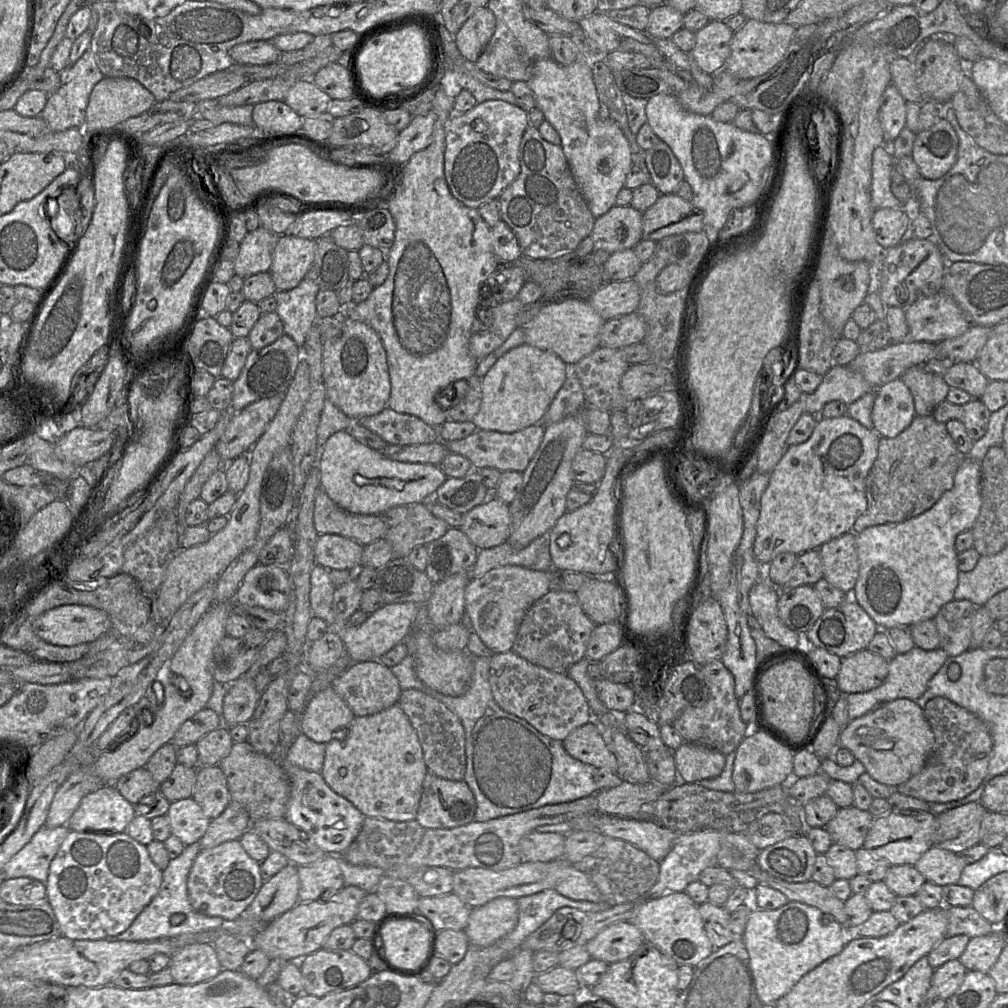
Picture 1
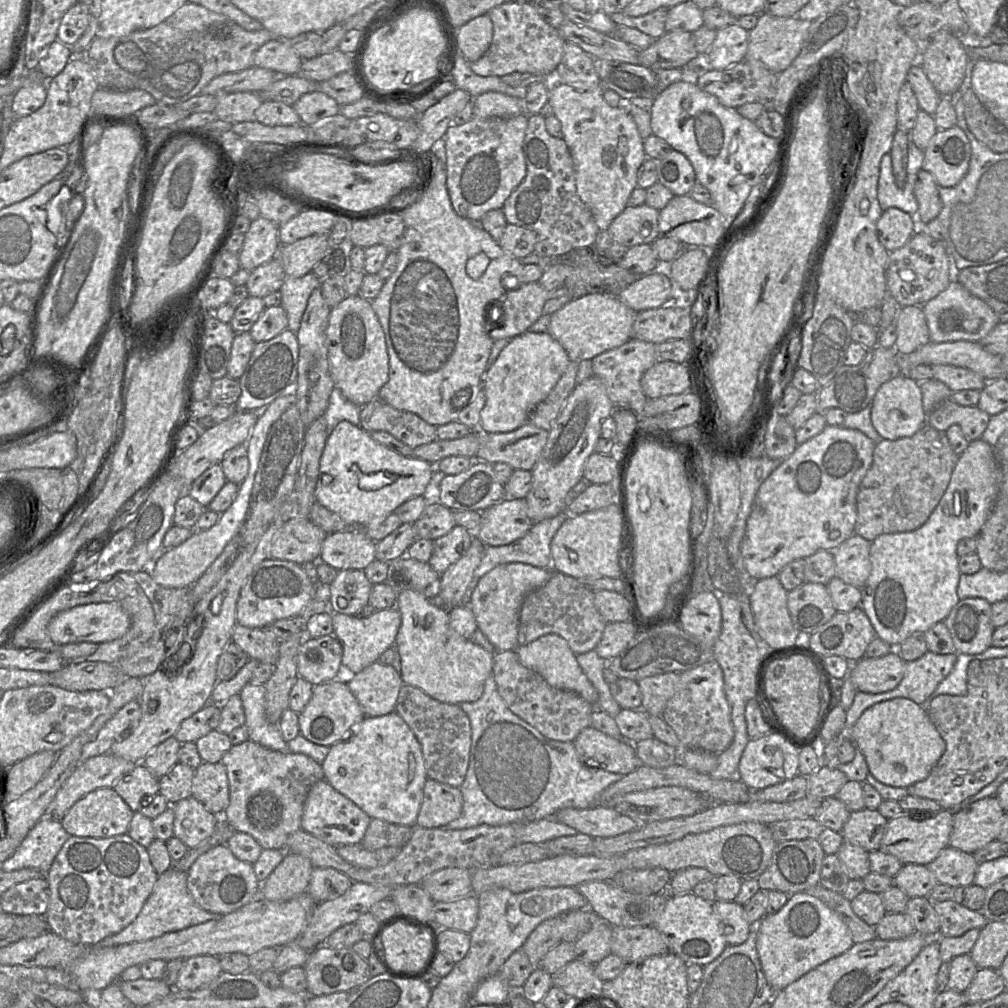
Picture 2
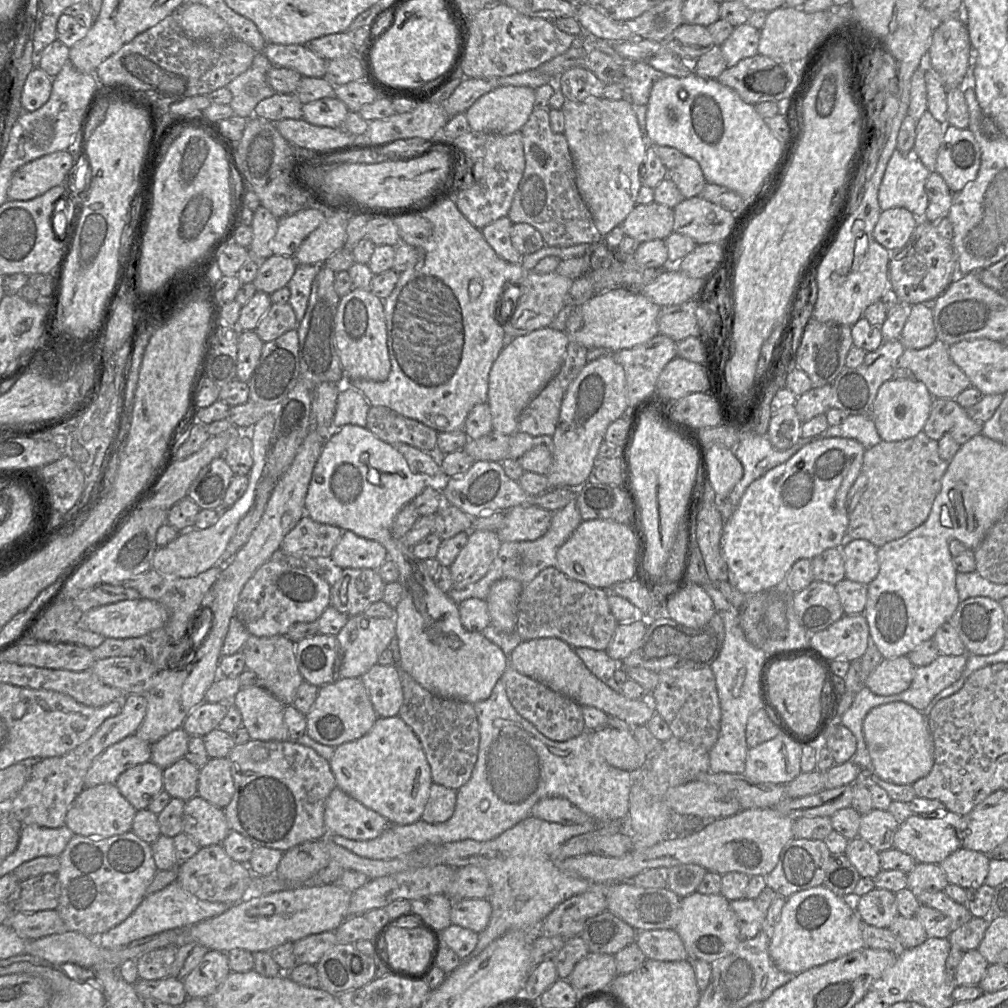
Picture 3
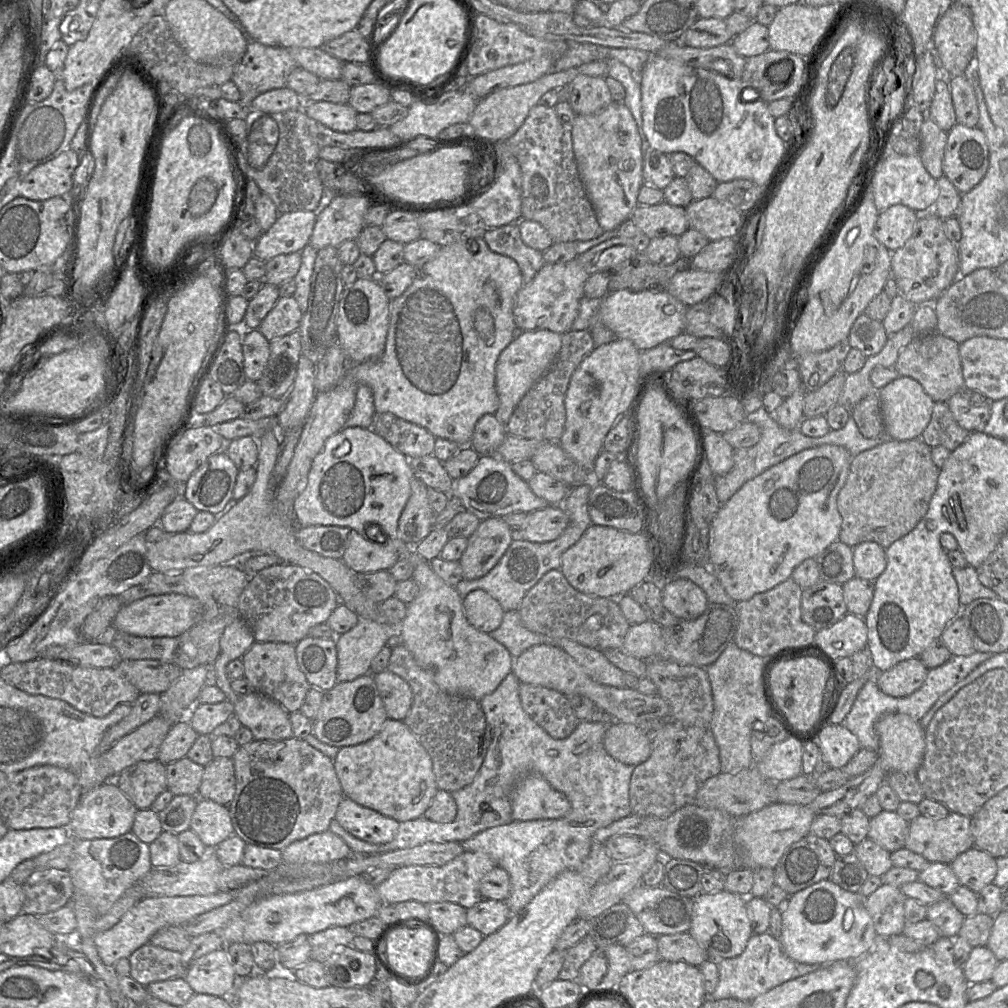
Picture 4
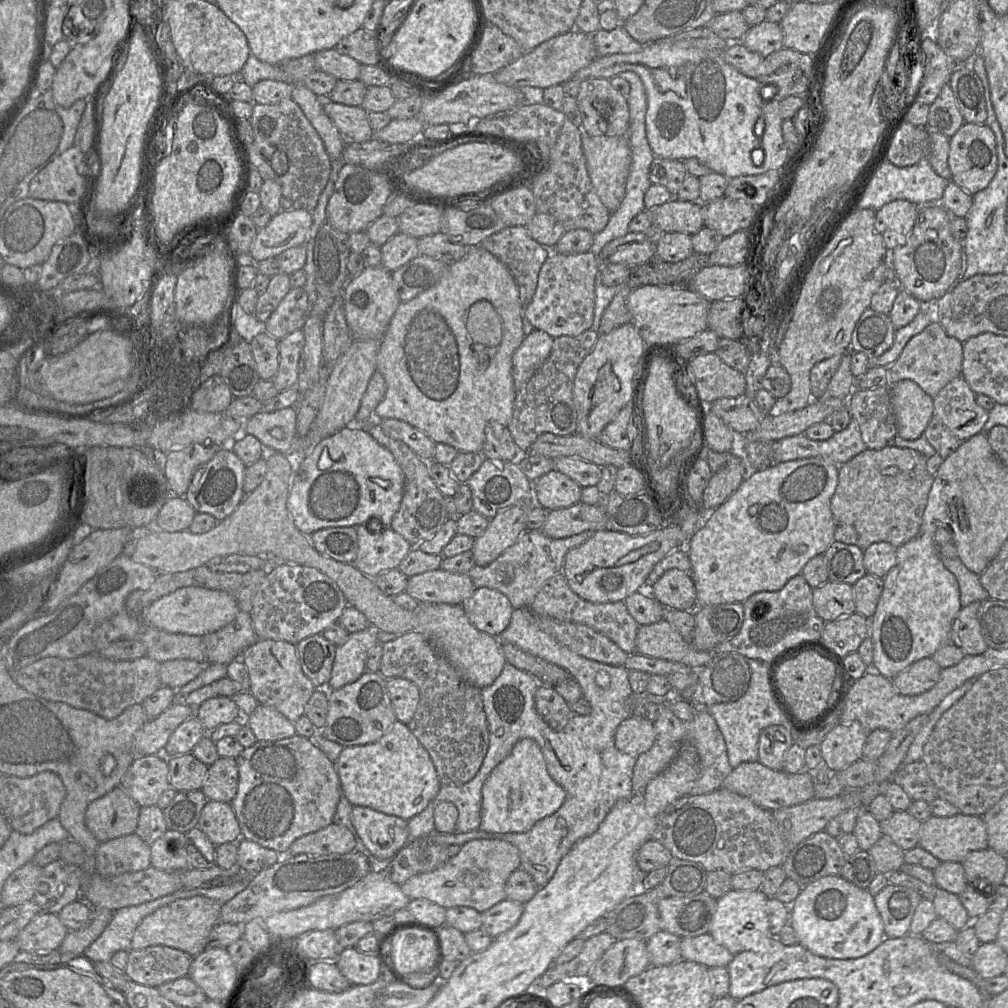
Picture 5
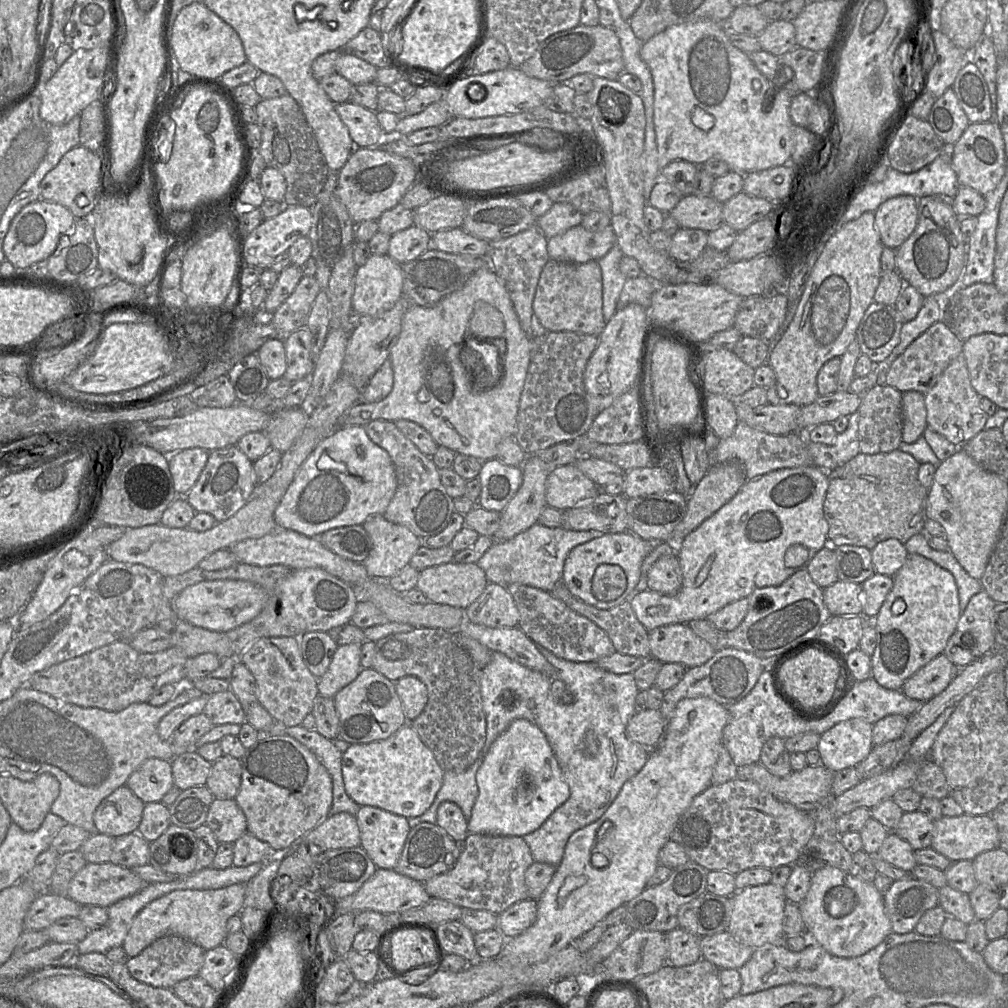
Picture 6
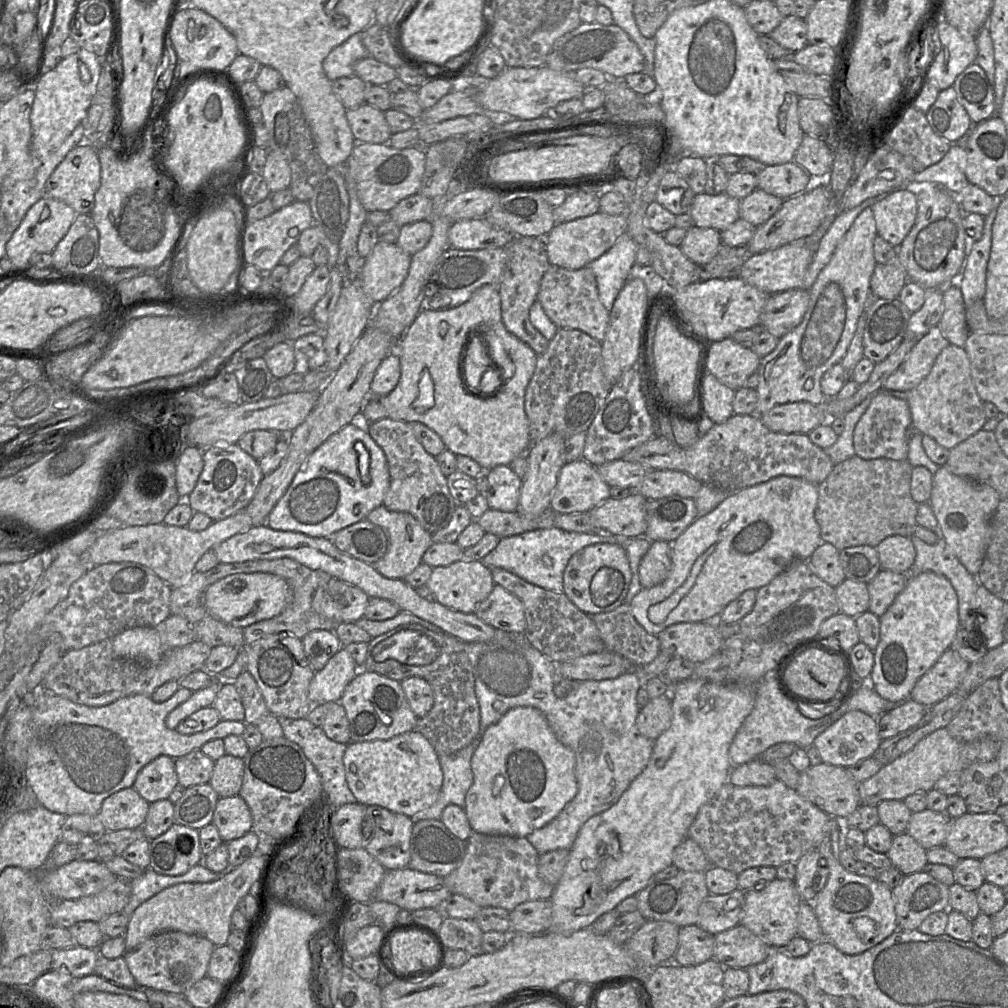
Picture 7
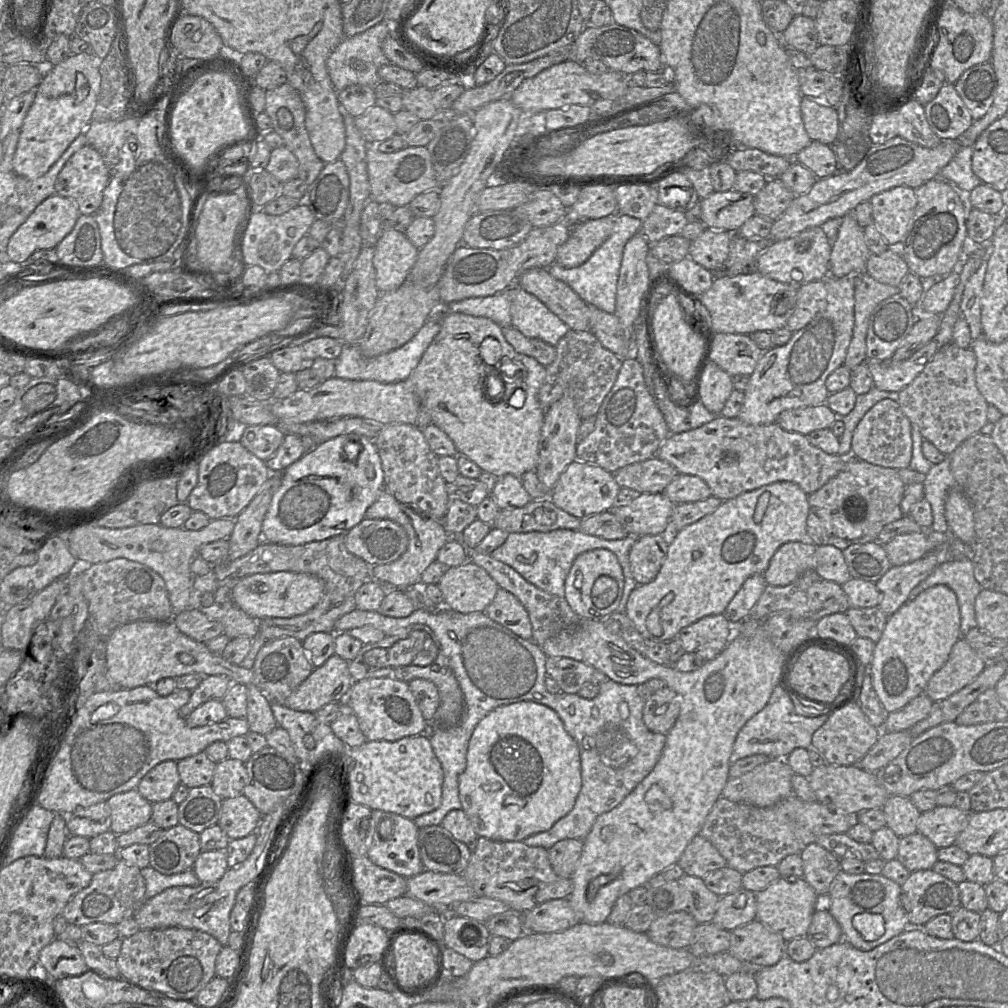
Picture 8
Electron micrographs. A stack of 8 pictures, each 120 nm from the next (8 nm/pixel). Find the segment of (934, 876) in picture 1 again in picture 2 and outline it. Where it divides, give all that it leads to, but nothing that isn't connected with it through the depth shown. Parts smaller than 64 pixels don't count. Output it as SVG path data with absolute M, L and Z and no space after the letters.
M948 846L927 867L938 883L955 888L973 884L978 865L973 854Z

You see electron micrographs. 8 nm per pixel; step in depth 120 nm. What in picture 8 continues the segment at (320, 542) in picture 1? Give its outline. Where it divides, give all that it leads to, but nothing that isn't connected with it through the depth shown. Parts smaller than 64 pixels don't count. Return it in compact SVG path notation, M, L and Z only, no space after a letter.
M383 490L377 500L367 509L365 519L388 519L401 525L408 536L407 550L395 561L372 567L373 579L387 587L405 589L420 587L420 578L424 570L434 561L440 548L450 539L443 521L427 518L400 503L387 490Z

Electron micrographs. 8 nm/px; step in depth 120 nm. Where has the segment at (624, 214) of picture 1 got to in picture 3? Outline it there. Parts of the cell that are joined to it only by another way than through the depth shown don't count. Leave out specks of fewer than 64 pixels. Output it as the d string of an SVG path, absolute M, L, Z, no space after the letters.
M651 202L635 205L621 227L626 236L638 242L647 242L655 239L665 240L673 232L673 225L673 209Z

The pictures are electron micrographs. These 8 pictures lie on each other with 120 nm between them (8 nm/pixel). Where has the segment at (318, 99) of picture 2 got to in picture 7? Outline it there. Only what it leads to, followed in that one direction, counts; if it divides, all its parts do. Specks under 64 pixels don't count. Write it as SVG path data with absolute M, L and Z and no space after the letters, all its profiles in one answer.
M363 103L357 108L346 110L346 117L357 142L384 144L392 135L383 111Z

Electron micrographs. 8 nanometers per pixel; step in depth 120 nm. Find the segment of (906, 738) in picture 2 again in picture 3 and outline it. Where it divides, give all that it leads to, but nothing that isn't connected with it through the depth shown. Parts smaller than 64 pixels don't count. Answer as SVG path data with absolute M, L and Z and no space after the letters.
M890 702L871 709L863 721L863 733L871 757L871 771L894 784L913 784L926 776L934 763L934 742L928 717L905 702Z

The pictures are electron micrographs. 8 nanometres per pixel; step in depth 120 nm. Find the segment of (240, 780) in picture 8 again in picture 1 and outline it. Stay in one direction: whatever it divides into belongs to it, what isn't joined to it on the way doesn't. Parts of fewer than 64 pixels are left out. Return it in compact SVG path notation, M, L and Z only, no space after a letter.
M219 765L199 766L196 769L192 799L201 807L205 816L213 820L230 803L227 780Z

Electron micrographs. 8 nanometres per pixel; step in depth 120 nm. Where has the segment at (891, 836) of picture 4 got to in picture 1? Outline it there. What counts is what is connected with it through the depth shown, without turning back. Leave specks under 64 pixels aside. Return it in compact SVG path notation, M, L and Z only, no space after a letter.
M852 805L839 808L835 817L825 825L825 829L833 843L855 851L863 847L874 818L868 810L861 810Z

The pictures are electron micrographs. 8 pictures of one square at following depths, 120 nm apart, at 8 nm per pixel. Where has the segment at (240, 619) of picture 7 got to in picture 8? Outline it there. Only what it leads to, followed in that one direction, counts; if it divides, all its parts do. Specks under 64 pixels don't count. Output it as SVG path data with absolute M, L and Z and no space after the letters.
M277 571L253 574L240 579L232 589L232 598L241 610L253 618L289 618L312 609L321 599L323 591L323 581L314 575Z

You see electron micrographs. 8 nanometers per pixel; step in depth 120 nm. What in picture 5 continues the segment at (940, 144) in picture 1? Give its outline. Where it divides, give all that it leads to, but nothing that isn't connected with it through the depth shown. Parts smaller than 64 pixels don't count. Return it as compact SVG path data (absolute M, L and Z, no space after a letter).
M964 123L950 138L948 166L952 181L973 195L988 186L997 170L997 151L995 135L991 128L984 124Z

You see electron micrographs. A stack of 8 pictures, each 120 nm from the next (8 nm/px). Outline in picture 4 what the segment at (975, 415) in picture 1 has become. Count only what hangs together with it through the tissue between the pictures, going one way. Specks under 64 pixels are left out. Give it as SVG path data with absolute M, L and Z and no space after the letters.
M936 402L930 422L921 434L921 439L930 448L943 446L953 452L965 442L969 434L970 432L956 422L946 402Z

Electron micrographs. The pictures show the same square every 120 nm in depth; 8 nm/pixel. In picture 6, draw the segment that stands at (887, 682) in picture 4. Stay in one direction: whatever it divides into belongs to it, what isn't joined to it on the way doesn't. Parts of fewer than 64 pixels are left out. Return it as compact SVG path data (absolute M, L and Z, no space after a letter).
M941 653L910 676L901 691L909 698L928 701L949 685L959 669Z

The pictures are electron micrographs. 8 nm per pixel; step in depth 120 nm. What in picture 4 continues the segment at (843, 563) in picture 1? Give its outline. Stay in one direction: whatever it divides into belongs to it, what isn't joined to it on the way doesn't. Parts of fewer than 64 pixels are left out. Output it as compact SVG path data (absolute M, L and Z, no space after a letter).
M863 542L853 548L855 577L875 581L887 565L885 549L875 542Z

